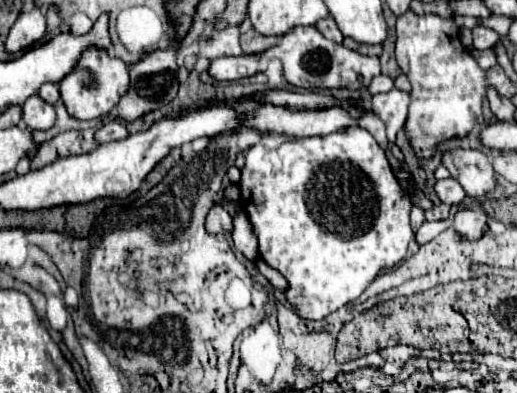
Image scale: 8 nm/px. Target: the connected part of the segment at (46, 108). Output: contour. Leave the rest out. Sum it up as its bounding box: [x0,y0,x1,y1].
[24,94,54,130]

